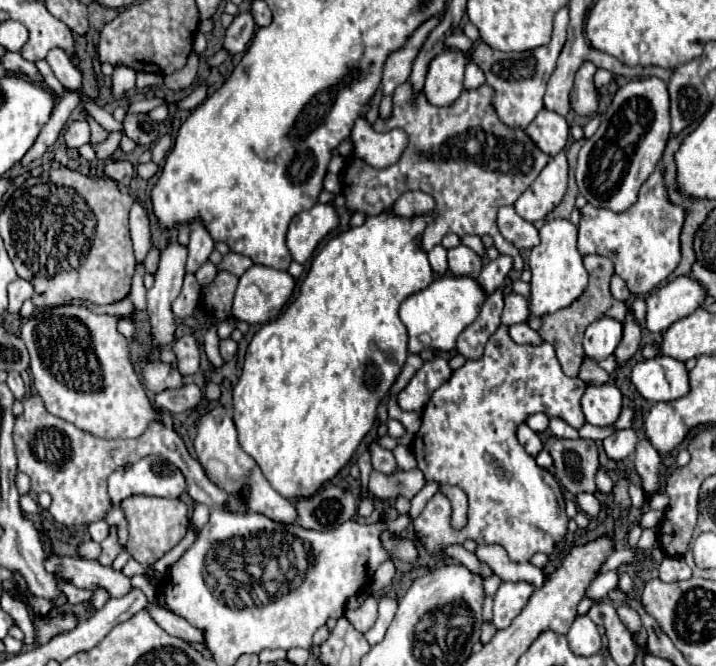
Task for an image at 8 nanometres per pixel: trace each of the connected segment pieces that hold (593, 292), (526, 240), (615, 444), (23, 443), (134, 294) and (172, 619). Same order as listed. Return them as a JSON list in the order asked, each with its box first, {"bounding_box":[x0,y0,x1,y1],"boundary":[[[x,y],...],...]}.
[{"bounding_box":[539,255,627,377],"boundary":[[[587,255],[585,257],[585,269],[589,271],[591,277],[589,277],[589,287],[583,291],[583,295],[579,299],[575,299],[569,307],[563,307],[555,313],[543,315],[541,317],[541,327],[539,327],[539,335],[555,347],[557,359],[563,367],[563,373],[569,375],[569,377],[577,377],[579,367],[585,359],[581,339],[583,339],[583,331],[587,329],[587,325],[591,325],[595,319],[601,319],[601,317],[613,317],[617,321],[623,321],[625,315],[627,315],[627,305],[623,301],[617,301],[609,293],[613,263],[607,257],[601,257],[601,255]]]},{"bounding_box":[497,205,539,249],"boundary":[[[511,205],[499,209],[497,225],[499,225],[501,235],[509,243],[513,243],[517,249],[533,249],[539,243],[537,229],[529,225],[525,219],[521,219]]]},{"bounding_box":[603,427,639,461],"boundary":[[[635,427],[619,429],[619,431],[613,431],[613,435],[603,441],[603,447],[605,447],[605,451],[607,451],[607,455],[611,459],[623,461],[623,459],[627,459],[635,451],[637,437],[639,437],[639,433],[637,433]]]},{"bounding_box":[13,395,229,525],"boundary":[[[39,395],[27,397],[23,407],[25,411],[15,419],[13,431],[19,471],[31,477],[33,493],[51,493],[53,503],[49,513],[63,525],[89,525],[103,519],[103,515],[111,509],[111,499],[107,495],[107,477],[111,471],[117,471],[119,467],[135,463],[147,455],[163,455],[171,459],[171,463],[185,475],[187,491],[197,503],[203,503],[211,509],[229,505],[229,495],[211,483],[201,463],[189,455],[183,439],[173,429],[167,429],[161,421],[153,421],[151,427],[147,427],[147,431],[137,439],[109,441],[83,433],[75,425],[47,413]]]},{"bounding_box":[129,263,147,311],"boundary":[[[137,263],[129,299],[133,301],[135,309],[139,309],[139,311],[145,311],[145,291],[147,291],[147,289],[145,289],[145,285],[143,285],[143,275],[145,275],[145,267],[143,267],[143,263]]]},{"bounding_box":[147,603,203,643],"boundary":[[[149,603],[147,605],[147,611],[151,615],[151,619],[163,627],[169,635],[175,635],[183,641],[195,641],[195,643],[203,643],[203,633],[199,629],[195,629],[193,625],[189,625],[183,617],[179,617],[177,613],[165,609],[165,607],[159,607],[155,603]]]}]

